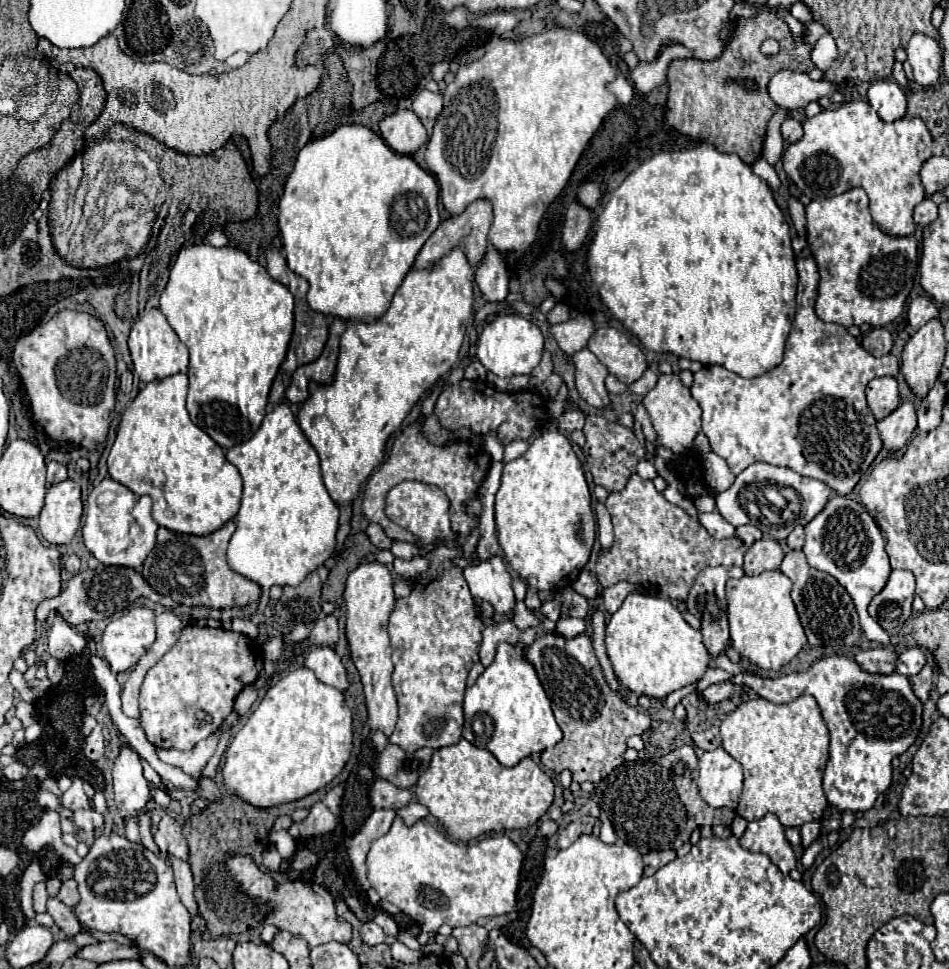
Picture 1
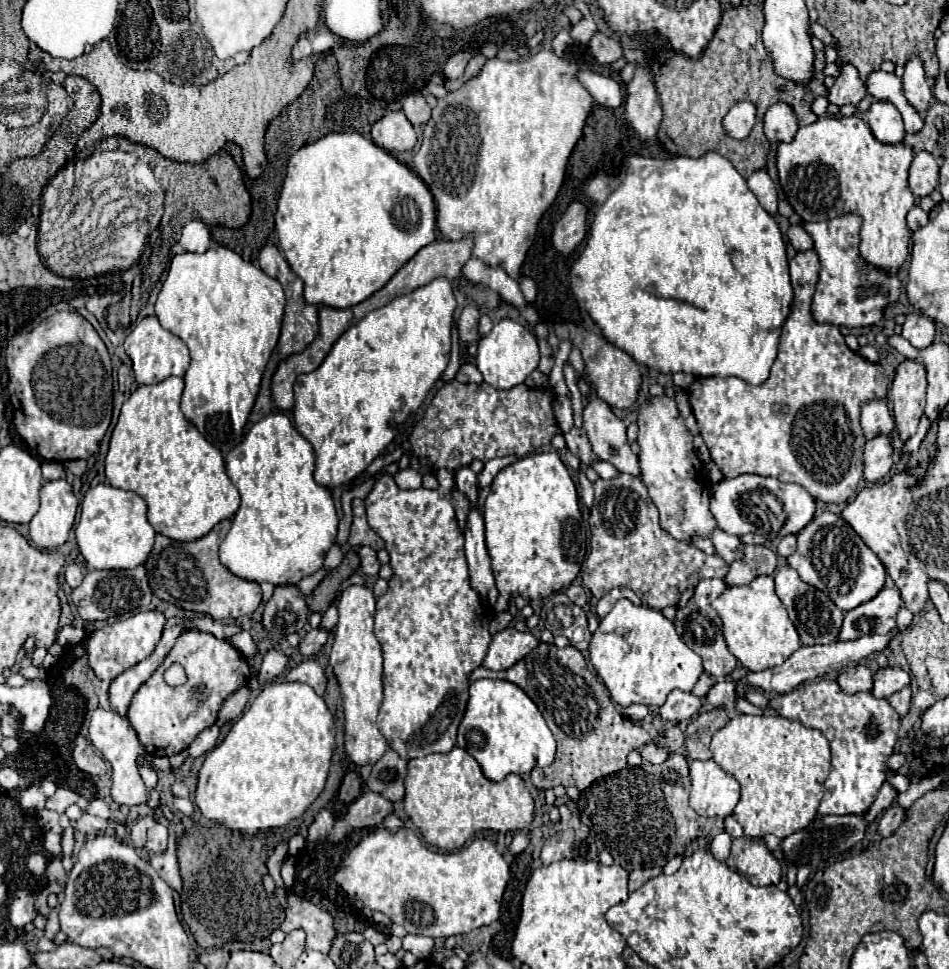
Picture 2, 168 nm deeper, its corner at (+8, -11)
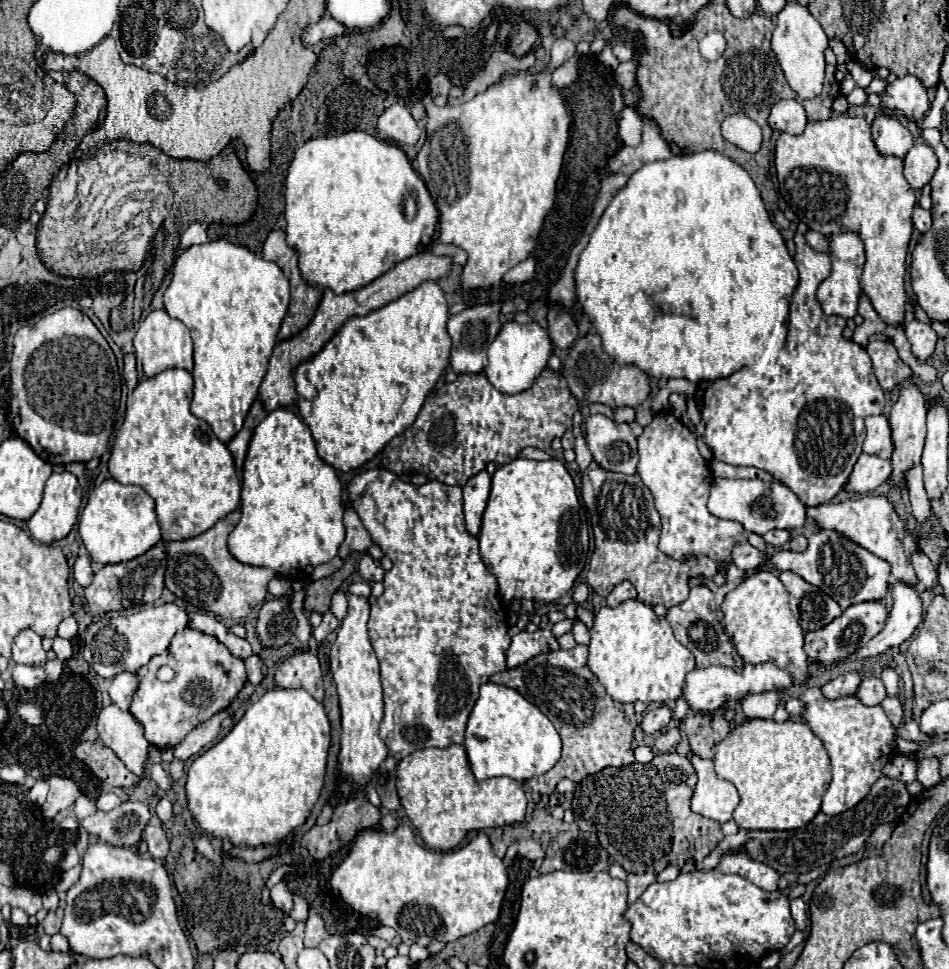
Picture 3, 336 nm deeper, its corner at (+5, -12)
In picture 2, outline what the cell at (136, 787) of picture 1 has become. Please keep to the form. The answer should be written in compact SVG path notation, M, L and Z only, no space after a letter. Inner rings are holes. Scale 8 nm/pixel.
M97 708L93 712L91 726L89 726L89 740L111 762L111 768L113 768L111 796L113 796L113 800L117 804L127 804L127 806L137 806L137 804L147 802L147 788L145 788L143 778L141 778L139 768L137 768L137 756L143 752L143 746L137 738L137 732L131 726L131 722L127 718L121 718L113 710Z

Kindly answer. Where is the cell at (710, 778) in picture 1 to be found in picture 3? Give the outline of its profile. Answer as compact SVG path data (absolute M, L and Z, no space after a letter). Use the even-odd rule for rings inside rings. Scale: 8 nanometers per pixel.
M692 755L690 761L698 775L698 783L692 795L692 811L718 823L730 821L740 801L736 787L716 775L714 761L706 761L696 755Z

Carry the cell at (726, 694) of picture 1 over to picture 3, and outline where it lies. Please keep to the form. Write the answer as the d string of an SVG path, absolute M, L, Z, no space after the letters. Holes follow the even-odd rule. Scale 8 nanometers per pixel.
M658 705L644 713L644 719L640 723L640 729L644 733L658 733L666 729L666 725L674 719L674 707L672 705Z

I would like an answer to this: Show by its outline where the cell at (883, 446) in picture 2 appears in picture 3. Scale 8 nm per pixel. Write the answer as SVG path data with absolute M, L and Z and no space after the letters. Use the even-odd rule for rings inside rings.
M862 453L850 479L848 479L848 491L854 493L872 493L878 489L888 477L892 475L892 463L880 459L878 455L866 455Z

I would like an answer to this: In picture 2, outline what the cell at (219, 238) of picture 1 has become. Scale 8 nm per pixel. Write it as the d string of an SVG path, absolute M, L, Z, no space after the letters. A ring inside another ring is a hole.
M201 220L187 222L187 224L183 226L183 234L181 234L179 244L181 244L183 250L187 250L187 252L205 252L205 250L209 248L209 244L211 244L207 226L205 226Z

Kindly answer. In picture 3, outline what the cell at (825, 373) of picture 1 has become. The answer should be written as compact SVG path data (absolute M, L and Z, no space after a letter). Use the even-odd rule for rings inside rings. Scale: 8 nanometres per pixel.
M802 233L794 235L794 243L794 263L800 271L800 283L790 303L786 345L778 355L774 371L770 375L756 375L750 367L742 367L726 379L700 381L694 399L706 425L704 441L712 449L714 459L762 469L776 481L788 485L804 505L814 507L832 501L846 487L852 467L862 453L866 437L864 417L880 415L884 411L886 393L874 375L872 359L866 349L842 337L846 319L824 315L816 301L818 285L830 275L830 257L808 247Z

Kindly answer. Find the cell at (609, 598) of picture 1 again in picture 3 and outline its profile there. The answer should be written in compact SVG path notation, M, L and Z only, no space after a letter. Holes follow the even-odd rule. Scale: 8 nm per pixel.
M624 581L612 589L612 593L606 597L606 603L608 607L618 607L622 601L628 601L628 599L636 599L636 589L628 581Z

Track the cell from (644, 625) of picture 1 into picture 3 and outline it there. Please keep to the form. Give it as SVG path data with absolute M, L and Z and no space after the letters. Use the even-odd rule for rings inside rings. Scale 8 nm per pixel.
M638 599L624 601L614 609L602 607L594 619L590 637L588 667L614 701L674 703L684 691L686 675L696 669L694 655L676 641L670 623Z

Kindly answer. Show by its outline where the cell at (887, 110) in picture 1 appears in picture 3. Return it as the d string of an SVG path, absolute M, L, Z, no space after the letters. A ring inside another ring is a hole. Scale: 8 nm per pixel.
M878 115L872 123L872 139L882 155L896 155L904 159L904 155L914 145L912 133L890 115Z

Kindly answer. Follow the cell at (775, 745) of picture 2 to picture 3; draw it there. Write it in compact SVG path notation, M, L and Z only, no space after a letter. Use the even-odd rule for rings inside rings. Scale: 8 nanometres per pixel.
M746 719L736 725L726 739L716 745L716 773L736 785L740 793L740 803L734 811L734 821L746 831L790 831L808 825L820 811L822 797L832 781L830 757L824 743L810 731L804 721L784 721L776 723L772 719Z

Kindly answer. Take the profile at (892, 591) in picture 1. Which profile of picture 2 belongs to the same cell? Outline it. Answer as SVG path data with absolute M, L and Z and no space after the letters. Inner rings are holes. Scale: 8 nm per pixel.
M885 586L869 602L845 612L839 640L857 640L869 634L889 634L895 628L895 616L899 608L899 590Z

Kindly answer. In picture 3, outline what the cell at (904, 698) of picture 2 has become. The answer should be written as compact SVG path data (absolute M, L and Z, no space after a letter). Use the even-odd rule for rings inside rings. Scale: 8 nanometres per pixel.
M886 697L880 705L884 707L892 725L900 725L900 721L902 721L902 703L900 703L900 699L898 697Z

